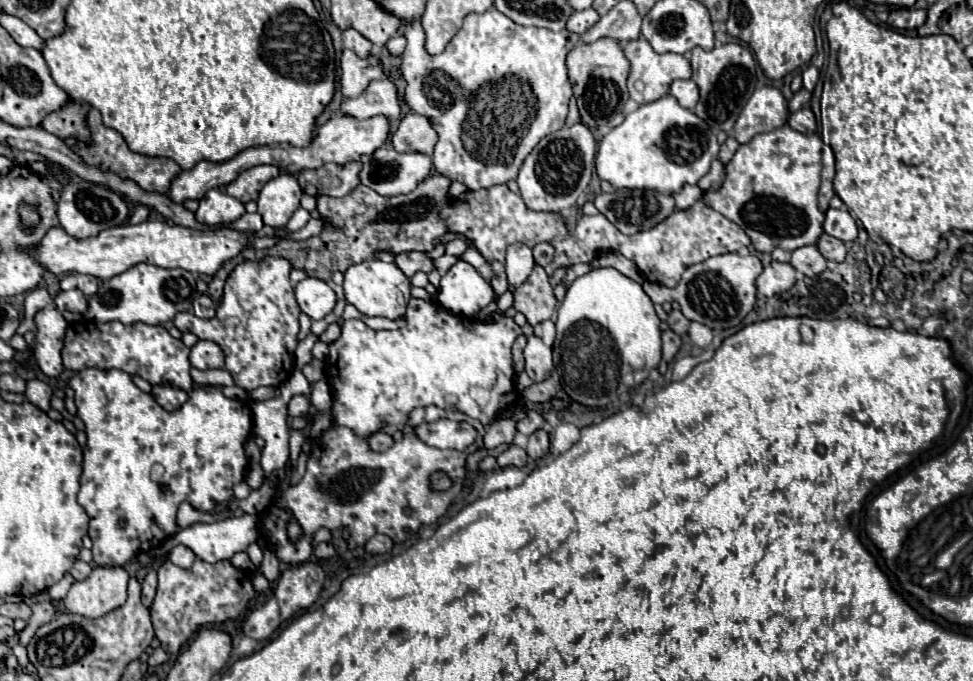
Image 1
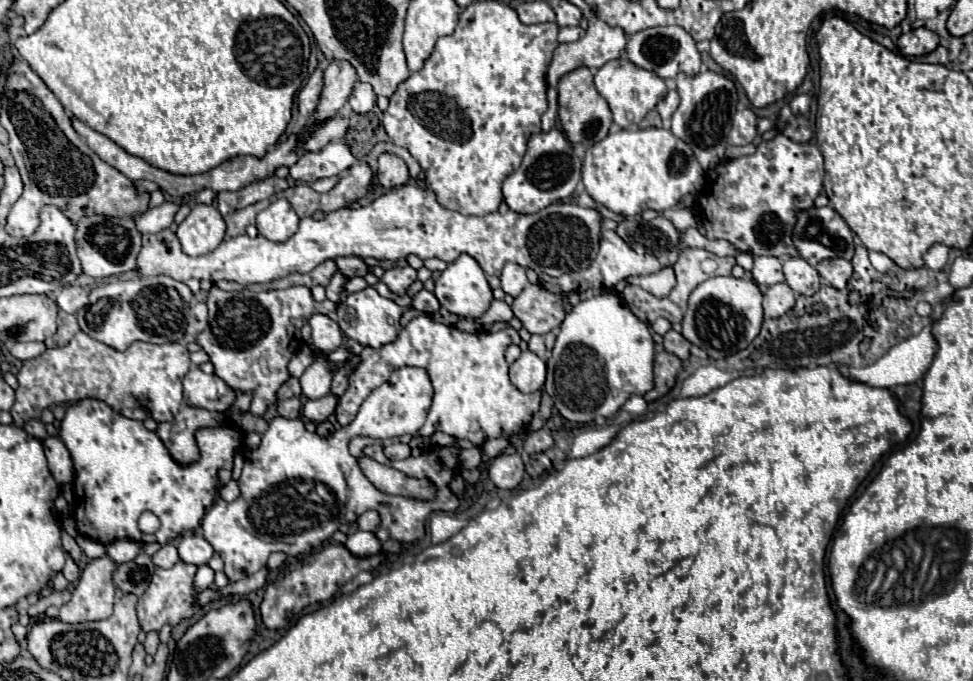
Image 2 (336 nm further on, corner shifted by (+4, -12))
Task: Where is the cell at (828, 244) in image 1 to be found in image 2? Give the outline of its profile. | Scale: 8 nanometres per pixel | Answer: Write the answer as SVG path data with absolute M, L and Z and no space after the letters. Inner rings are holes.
M832 258L832 260L822 260L816 266L818 274L826 284L830 284L836 290L844 290L850 276L852 276L852 264L844 258Z

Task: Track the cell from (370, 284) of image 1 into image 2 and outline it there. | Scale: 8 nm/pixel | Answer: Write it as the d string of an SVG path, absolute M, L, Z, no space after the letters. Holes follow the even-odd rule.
M364 288L356 294L348 294L336 312L338 312L338 326L342 328L344 336L362 346L380 348L384 344L396 342L396 338L398 338L402 308L394 300L382 298L374 288Z

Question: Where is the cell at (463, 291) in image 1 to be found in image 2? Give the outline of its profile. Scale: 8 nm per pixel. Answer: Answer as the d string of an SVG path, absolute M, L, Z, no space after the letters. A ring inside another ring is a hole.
M460 254L452 264L448 264L436 280L434 296L448 312L464 318L482 316L492 302L486 274L468 254Z

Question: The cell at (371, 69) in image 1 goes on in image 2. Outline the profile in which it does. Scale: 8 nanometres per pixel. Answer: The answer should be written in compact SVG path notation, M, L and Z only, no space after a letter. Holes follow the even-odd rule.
M316 68L308 78L306 86L298 92L298 112L302 116L310 116L310 112L314 112L320 92L322 92L322 70Z

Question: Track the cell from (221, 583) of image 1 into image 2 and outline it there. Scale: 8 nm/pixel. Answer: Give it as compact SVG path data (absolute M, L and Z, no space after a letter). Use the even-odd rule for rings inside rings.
M178 562L168 570L164 570L164 568L154 570L148 590L138 600L138 620L140 620L140 626L144 632L160 630L168 622L172 626L176 626L180 620L190 618L200 610L200 606L194 606L194 598L196 598L196 592L192 588L194 574L196 574L196 566L186 564L186 562Z

